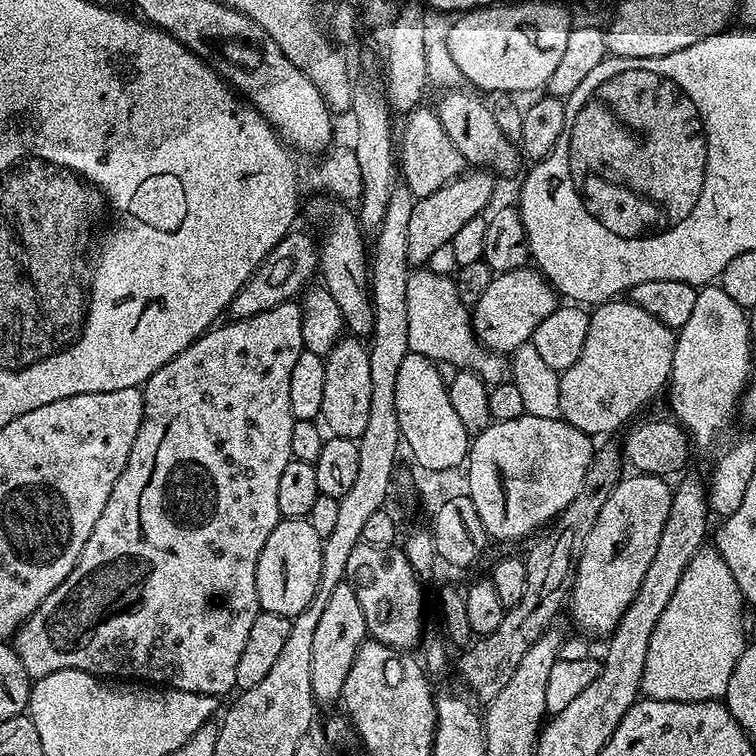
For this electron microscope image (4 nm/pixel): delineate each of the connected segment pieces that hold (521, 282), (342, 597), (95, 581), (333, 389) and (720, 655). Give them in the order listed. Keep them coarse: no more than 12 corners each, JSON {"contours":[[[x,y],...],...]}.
{"contours":[[[532,266],[501,272],[471,305],[491,352],[511,354],[554,314],[558,293]],[[335,586],[314,633],[317,705],[341,699],[368,635],[355,588]],[[300,305],[209,328],[15,633],[223,698],[282,519]],[[345,335],[324,357],[320,416],[358,441],[370,415],[370,358]],[[715,547],[650,634],[641,693],[723,701],[746,601]]]}

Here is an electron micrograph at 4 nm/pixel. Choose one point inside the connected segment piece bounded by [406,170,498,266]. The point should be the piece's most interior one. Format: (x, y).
(436, 217)

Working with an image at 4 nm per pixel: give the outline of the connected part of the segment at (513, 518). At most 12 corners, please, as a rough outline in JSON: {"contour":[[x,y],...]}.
{"contour":[[523,415],[475,433],[466,494],[493,541],[555,521],[593,437]]}

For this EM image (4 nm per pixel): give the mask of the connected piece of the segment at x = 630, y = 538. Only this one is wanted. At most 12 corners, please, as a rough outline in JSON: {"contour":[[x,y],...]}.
{"contour":[[625,475],[574,564],[572,620],[626,614],[670,514],[658,476]]}

